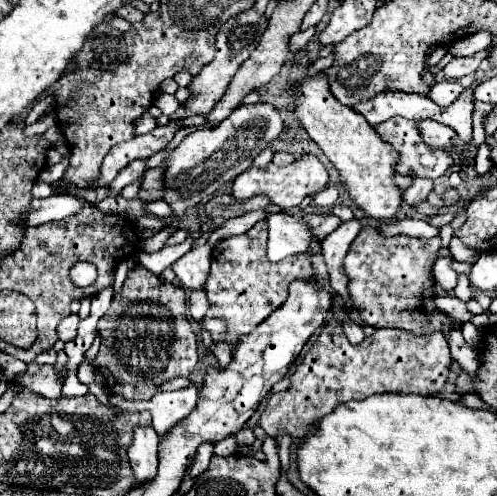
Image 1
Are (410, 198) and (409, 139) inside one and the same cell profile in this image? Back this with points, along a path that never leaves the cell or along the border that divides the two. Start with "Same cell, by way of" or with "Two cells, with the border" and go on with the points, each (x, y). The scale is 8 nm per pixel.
Two cells, with the border (414, 177), (433, 180)

